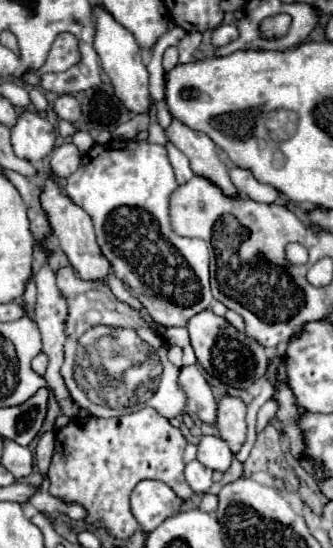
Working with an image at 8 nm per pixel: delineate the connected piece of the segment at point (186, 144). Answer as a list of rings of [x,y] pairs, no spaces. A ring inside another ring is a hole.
[[[174,119],[170,129],[166,131],[166,137],[188,157],[194,175],[206,177],[210,183],[220,187],[220,191],[226,197],[240,197],[230,179],[230,169],[232,169],[230,161],[216,147],[216,143],[208,139],[208,135],[192,131]]]

